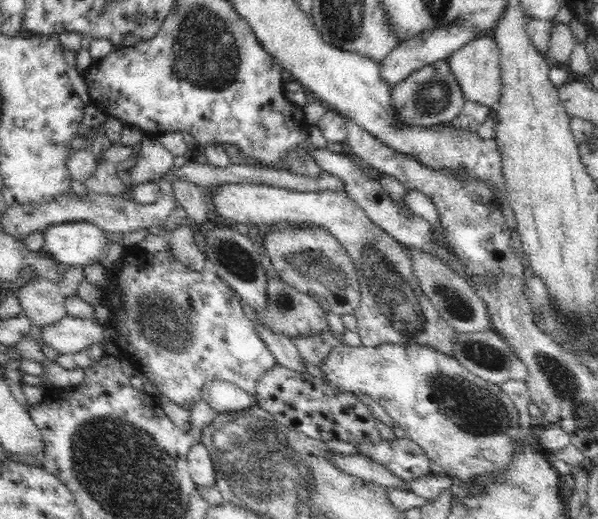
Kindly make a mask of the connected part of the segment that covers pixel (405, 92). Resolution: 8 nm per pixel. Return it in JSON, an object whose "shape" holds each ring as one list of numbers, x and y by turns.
{"shape":[[439,60,411,72,405,80,391,87,390,95,391,104,396,110,395,127,399,124,406,124,406,126,416,126,417,128,431,128,431,126,449,123,450,120,461,114,461,109,466,101,447,60]]}

